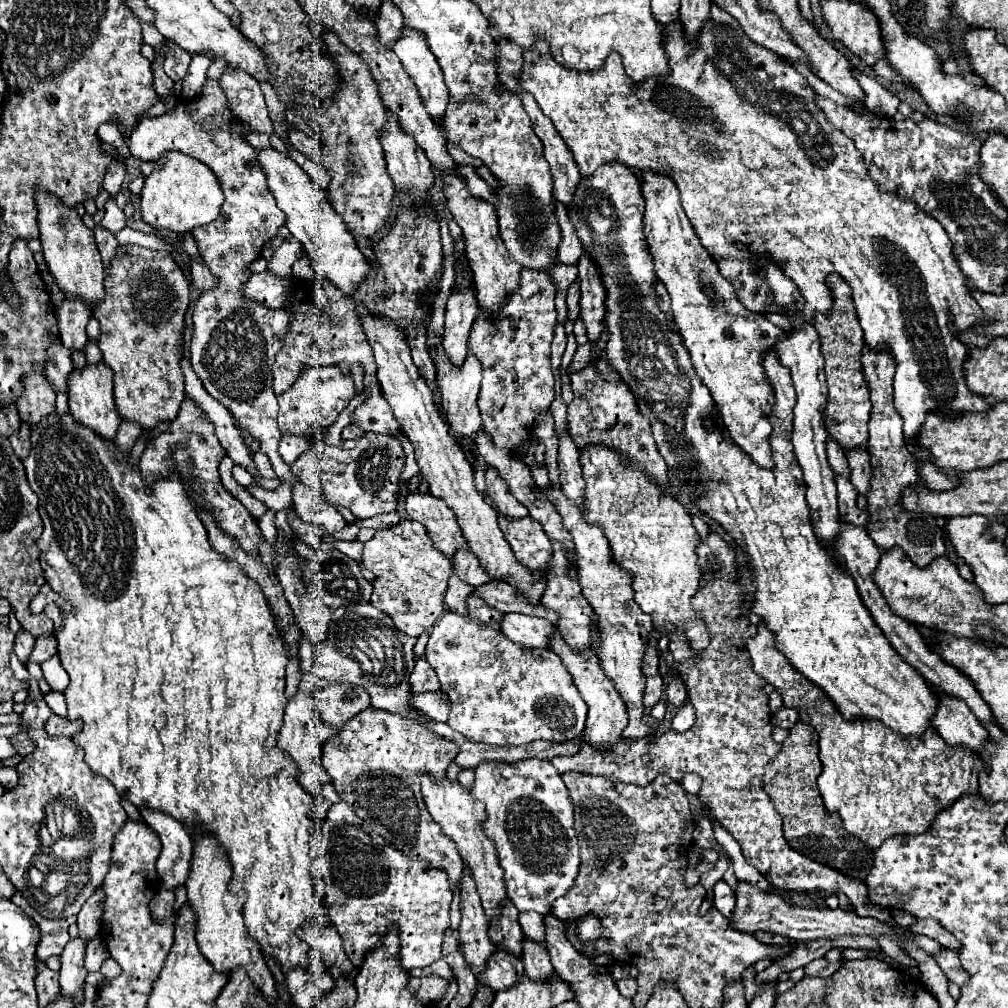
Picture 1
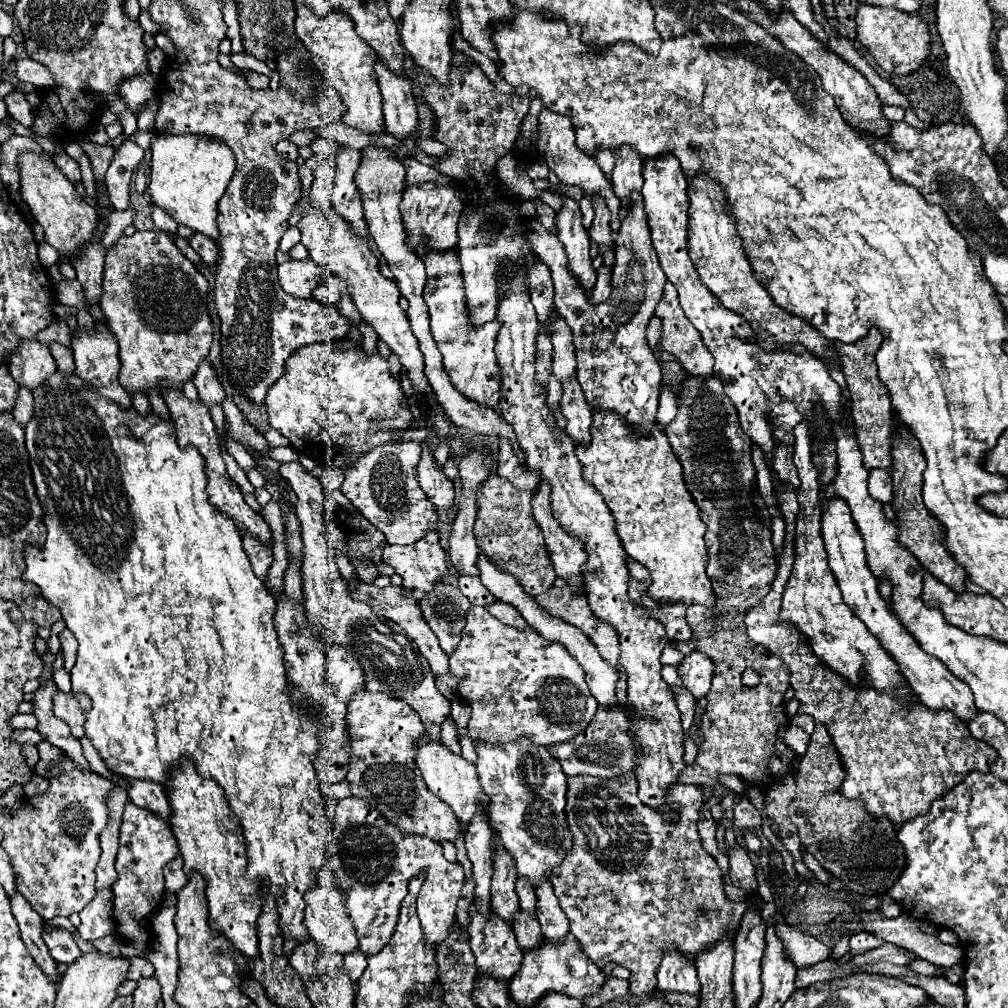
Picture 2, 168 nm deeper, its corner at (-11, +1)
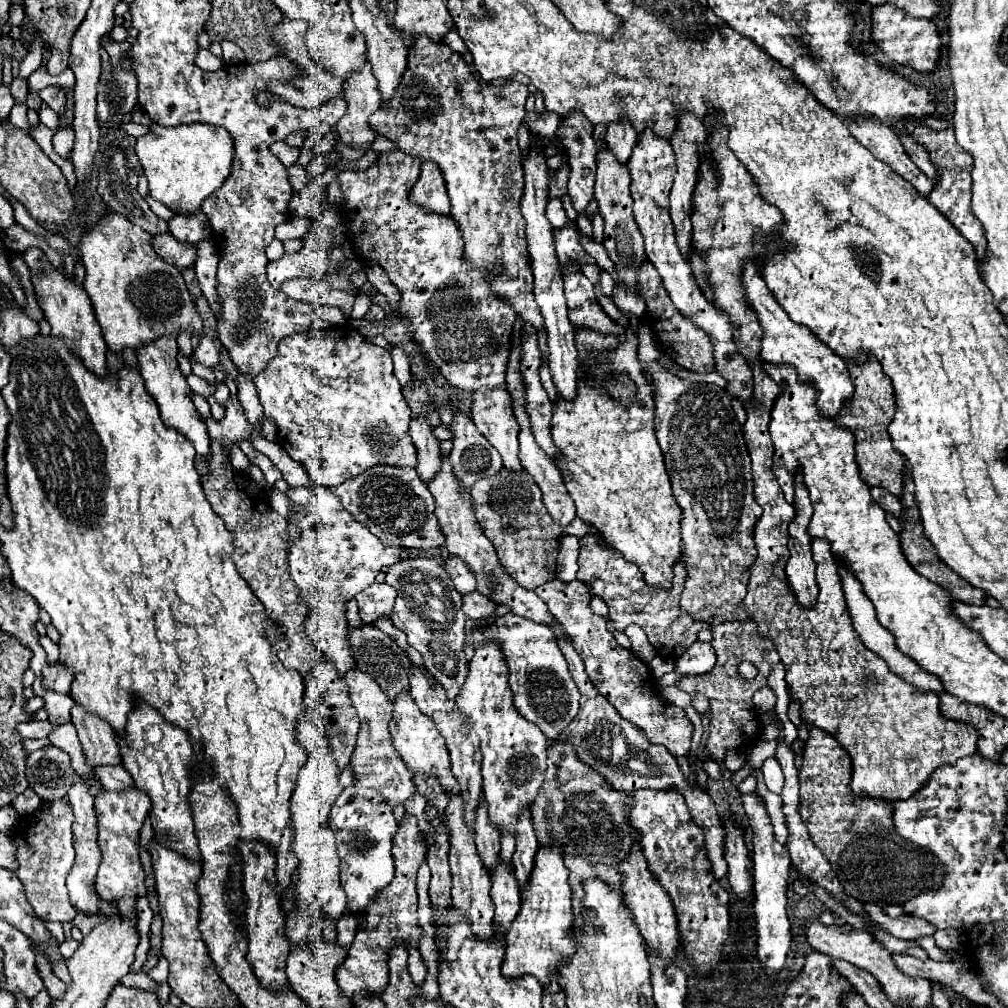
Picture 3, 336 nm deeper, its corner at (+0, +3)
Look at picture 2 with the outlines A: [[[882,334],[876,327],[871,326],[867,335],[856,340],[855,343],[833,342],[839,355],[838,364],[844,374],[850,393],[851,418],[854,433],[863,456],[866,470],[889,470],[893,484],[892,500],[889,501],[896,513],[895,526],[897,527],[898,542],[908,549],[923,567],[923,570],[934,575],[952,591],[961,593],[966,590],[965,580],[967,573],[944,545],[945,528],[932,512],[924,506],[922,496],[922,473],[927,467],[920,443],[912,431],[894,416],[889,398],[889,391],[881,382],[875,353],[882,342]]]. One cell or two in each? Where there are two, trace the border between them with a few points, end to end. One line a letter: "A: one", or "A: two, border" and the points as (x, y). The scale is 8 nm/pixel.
A: two, border (894, 416), (890, 433), (891, 464), (888, 467), (889, 469)

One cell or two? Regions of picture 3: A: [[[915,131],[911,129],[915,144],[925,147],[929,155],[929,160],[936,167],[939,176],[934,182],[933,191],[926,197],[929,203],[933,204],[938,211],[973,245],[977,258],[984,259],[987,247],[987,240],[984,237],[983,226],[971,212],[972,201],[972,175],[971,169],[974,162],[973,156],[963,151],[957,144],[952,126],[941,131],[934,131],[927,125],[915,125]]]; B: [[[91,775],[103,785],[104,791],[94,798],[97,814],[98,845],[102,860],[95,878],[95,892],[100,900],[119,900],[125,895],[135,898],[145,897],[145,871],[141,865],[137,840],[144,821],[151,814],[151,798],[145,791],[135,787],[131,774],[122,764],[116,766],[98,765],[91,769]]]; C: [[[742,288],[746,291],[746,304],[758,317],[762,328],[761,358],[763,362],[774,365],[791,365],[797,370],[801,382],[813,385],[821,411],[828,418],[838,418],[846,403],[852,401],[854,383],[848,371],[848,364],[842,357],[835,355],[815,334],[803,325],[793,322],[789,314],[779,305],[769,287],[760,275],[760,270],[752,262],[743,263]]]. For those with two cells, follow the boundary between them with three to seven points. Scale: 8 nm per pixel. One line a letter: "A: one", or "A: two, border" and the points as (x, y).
A: one
B: two, border (133, 787), (118, 789), (104, 790)
C: one

